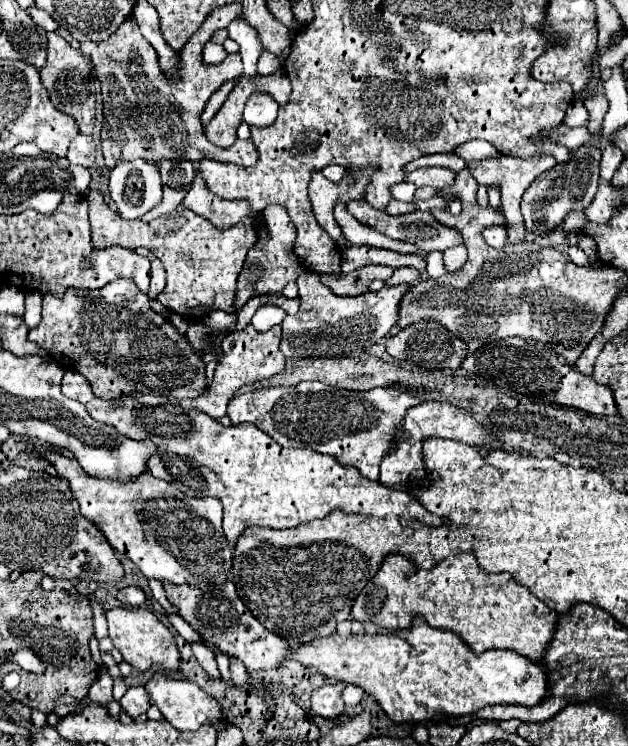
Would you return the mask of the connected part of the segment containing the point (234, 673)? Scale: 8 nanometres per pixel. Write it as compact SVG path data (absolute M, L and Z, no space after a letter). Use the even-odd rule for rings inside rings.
M237 658L231 660L231 678L233 678L235 686L239 686L243 690L249 690L249 686L251 686L249 684L249 672L245 670L245 666Z

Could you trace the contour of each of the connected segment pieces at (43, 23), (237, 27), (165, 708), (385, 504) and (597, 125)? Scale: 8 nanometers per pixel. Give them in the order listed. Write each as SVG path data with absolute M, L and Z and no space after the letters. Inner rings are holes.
M29 8L29 14L31 14L31 18L41 26L41 28L45 28L45 30L57 30L59 28L59 24L47 14L47 12L43 12L43 10L37 10L37 8Z
M241 16L241 18L235 18L229 26L229 38L235 40L239 44L239 54L243 58L243 66L245 66L245 74L251 74L255 76L255 68L257 68L257 60L259 56L263 54L263 44L261 44L261 38L259 38L259 32Z
M155 672L143 686L149 694L149 704L157 706L165 716L165 720L177 730L197 730L201 724L219 726L219 720L223 718L221 706L191 680L179 680L179 678L171 678L167 674Z
M71 370L65 372L61 386L63 394L81 402L93 420L109 424L135 440L149 438L157 446L157 454L149 460L149 472L155 478L175 484L187 496L219 498L223 504L223 532L231 546L235 546L241 532L251 526L297 528L333 510L375 518L409 516L431 526L431 512L409 492L369 480L357 468L337 464L337 458L329 454L281 448L255 424L221 426L201 410L183 410L173 404L153 408L127 396L121 396L117 404L113 400L101 400L93 396L85 376Z
M595 94L589 96L589 112L591 112L591 134L599 136L601 134L601 124L603 118L609 110L609 100L605 98L605 94Z

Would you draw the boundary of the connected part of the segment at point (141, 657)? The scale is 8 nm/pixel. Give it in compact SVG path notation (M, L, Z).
M111 608L105 612L109 624L109 638L113 646L123 654L123 660L129 662L137 670L149 668L165 668L177 670L179 668L179 650L167 626L157 620L157 616L147 608Z

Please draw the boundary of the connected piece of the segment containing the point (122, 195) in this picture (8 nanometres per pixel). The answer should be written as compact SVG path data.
M121 160L109 172L109 194L117 212L137 220L161 200L161 178L155 162Z

